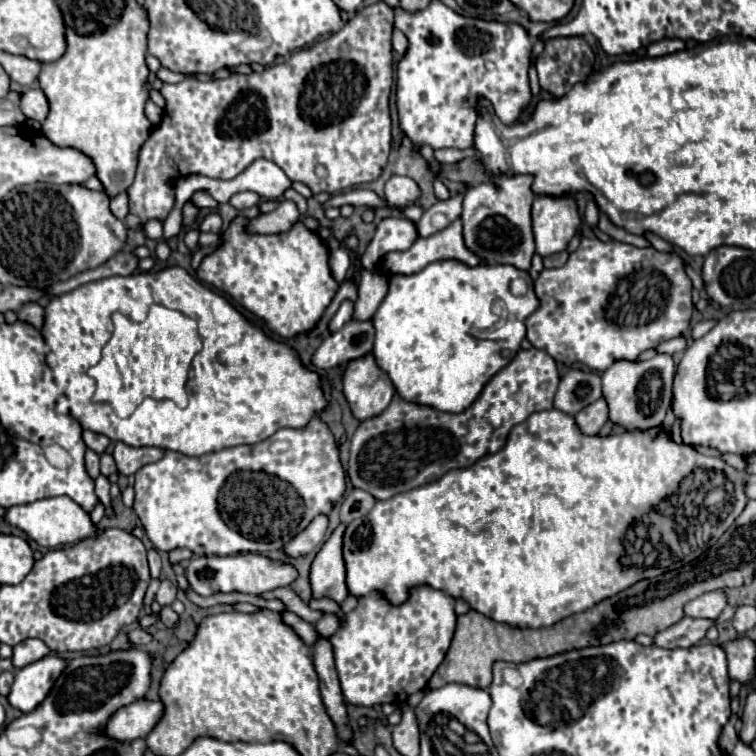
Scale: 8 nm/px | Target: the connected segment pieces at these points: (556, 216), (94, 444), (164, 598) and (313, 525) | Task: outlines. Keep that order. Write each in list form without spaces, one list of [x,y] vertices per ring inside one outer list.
[[[536,196],[532,204],[532,228],[536,252],[550,256],[562,252],[580,226],[578,206],[572,196]]]
[[[84,430],[82,438],[84,438],[86,446],[88,446],[90,450],[94,450],[96,454],[102,454],[102,452],[108,448],[108,444],[110,444],[110,440],[108,440],[104,434],[96,434],[96,432],[92,432],[92,430]]]
[[[162,580],[156,592],[156,602],[160,606],[170,606],[174,600],[176,600],[176,586],[172,586],[168,580]]]
[[[318,514],[298,536],[292,538],[292,542],[284,548],[286,554],[296,558],[296,556],[304,556],[304,554],[312,552],[324,540],[326,528],[328,528],[328,516]]]

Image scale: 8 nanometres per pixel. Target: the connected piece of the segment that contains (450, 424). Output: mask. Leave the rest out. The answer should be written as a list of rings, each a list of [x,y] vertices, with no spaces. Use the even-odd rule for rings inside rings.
[[[520,350],[482,390],[478,400],[460,414],[408,402],[396,394],[390,406],[368,420],[362,420],[350,442],[348,478],[352,486],[370,492],[376,500],[414,490],[438,480],[448,470],[466,468],[480,458],[498,452],[498,444],[508,440],[510,430],[532,412],[550,410],[560,380],[554,358],[544,350]]]

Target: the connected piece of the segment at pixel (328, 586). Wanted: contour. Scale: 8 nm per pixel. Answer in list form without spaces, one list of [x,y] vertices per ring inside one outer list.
[[[340,524],[312,562],[310,584],[312,584],[314,598],[328,596],[336,602],[342,602],[348,596],[346,562],[342,556],[344,532],[346,532],[346,524]]]

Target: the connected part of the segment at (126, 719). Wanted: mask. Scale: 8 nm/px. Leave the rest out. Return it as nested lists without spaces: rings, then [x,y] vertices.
[[[136,700],[120,710],[116,710],[106,726],[104,736],[118,740],[118,742],[132,742],[136,738],[144,738],[154,726],[156,720],[160,720],[160,702],[150,700]]]

